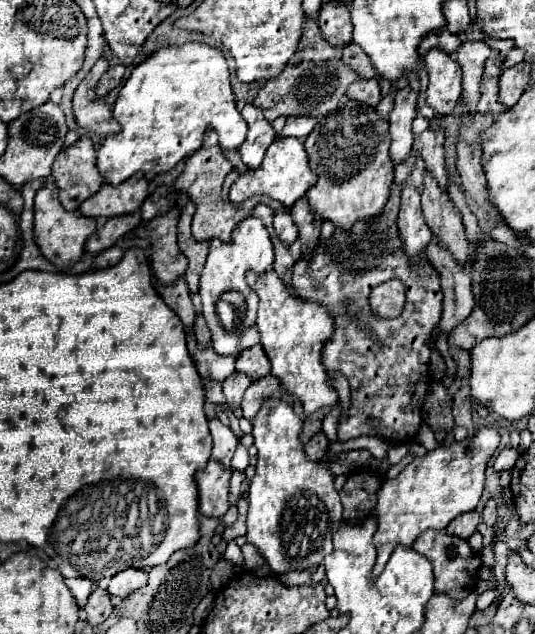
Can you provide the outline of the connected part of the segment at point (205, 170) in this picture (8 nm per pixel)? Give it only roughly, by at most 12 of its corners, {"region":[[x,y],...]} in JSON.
{"region":[[208,131],[174,187],[196,203],[196,241],[230,241],[248,215],[222,199],[234,169]]}

